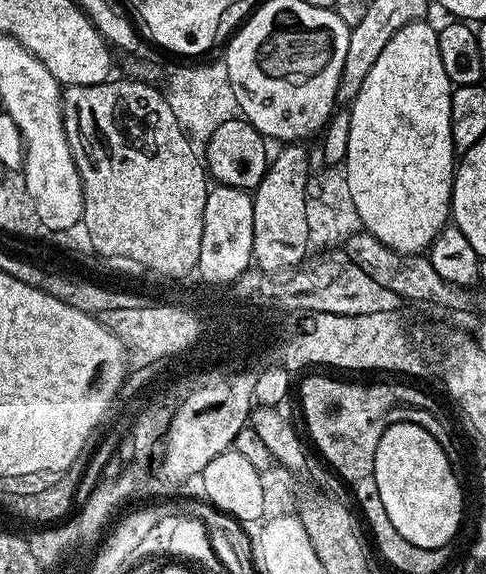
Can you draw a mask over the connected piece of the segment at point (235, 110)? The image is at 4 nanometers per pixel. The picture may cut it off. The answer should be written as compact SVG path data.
M129 55L119 61L120 76L128 81L141 82L159 89L167 99L171 111L179 119L180 125L189 134L189 140L199 147L209 141L217 127L240 116L241 108L231 86L230 75L223 59L209 63L179 63L181 65L161 65L159 62L141 55Z

